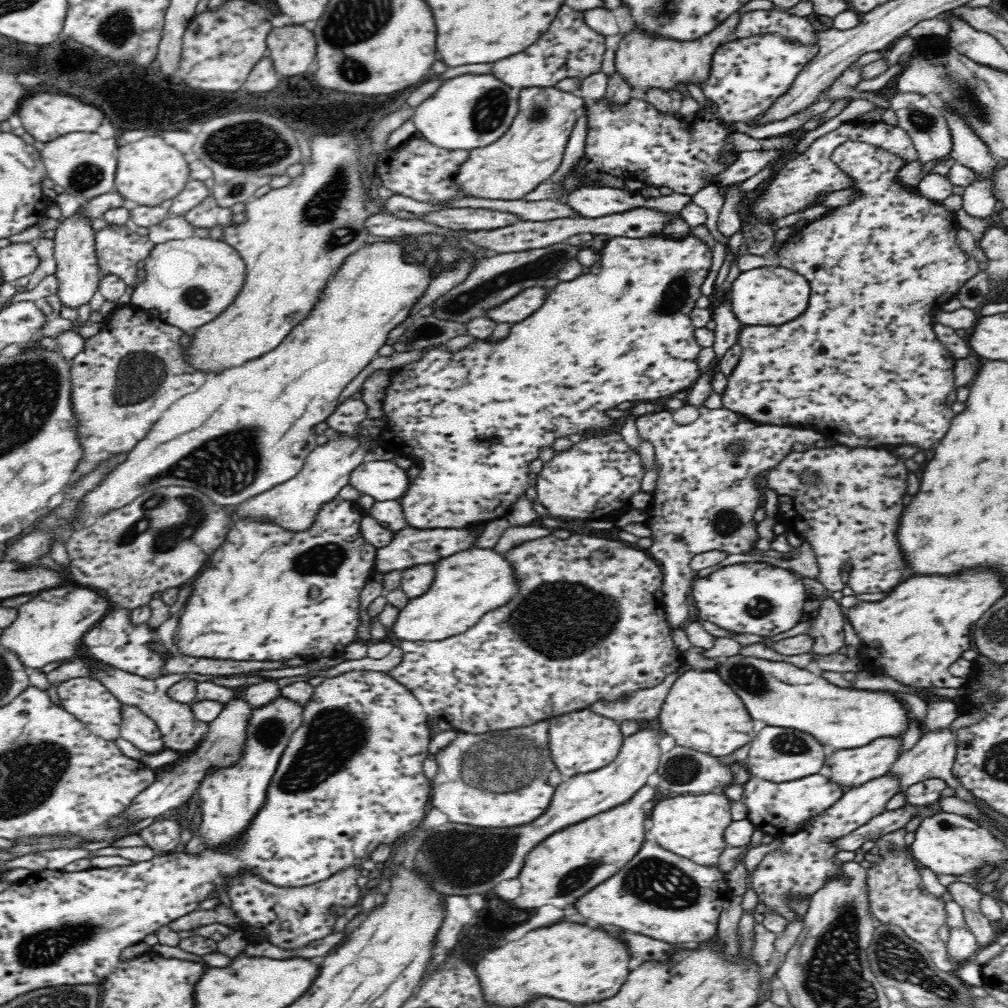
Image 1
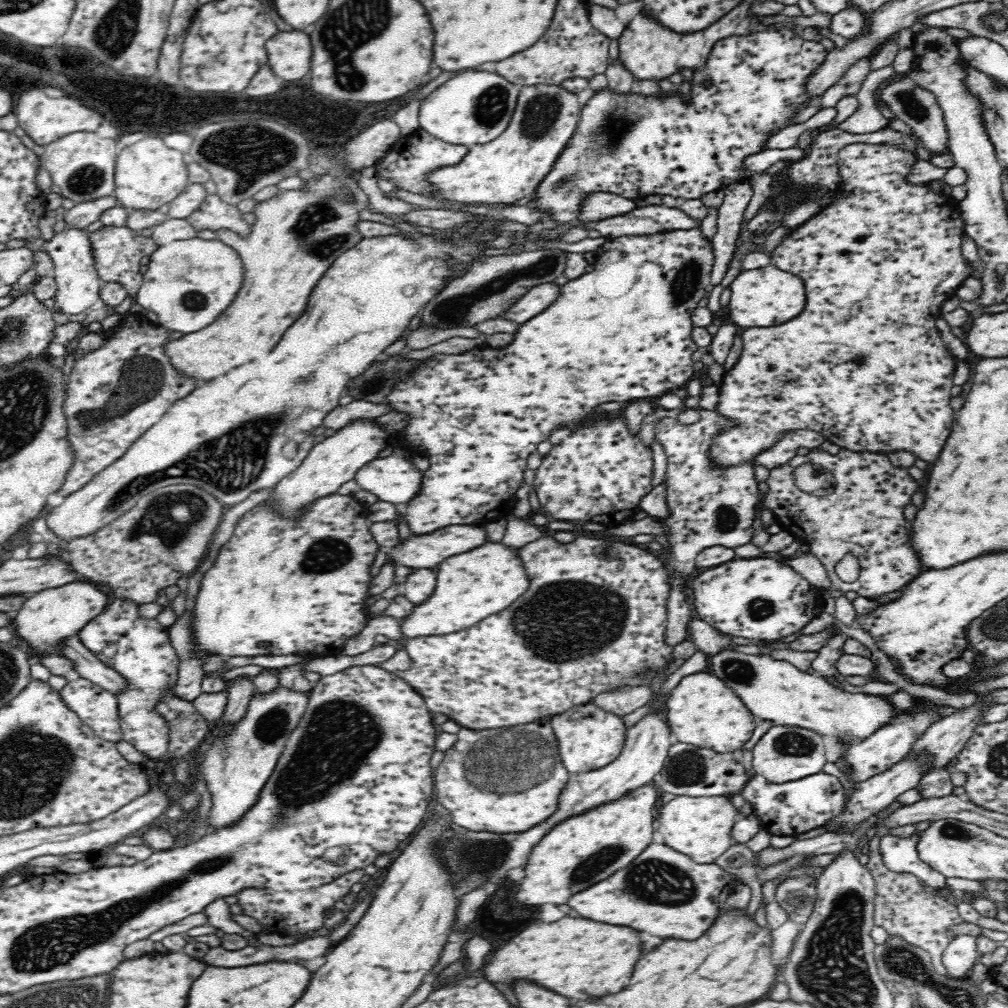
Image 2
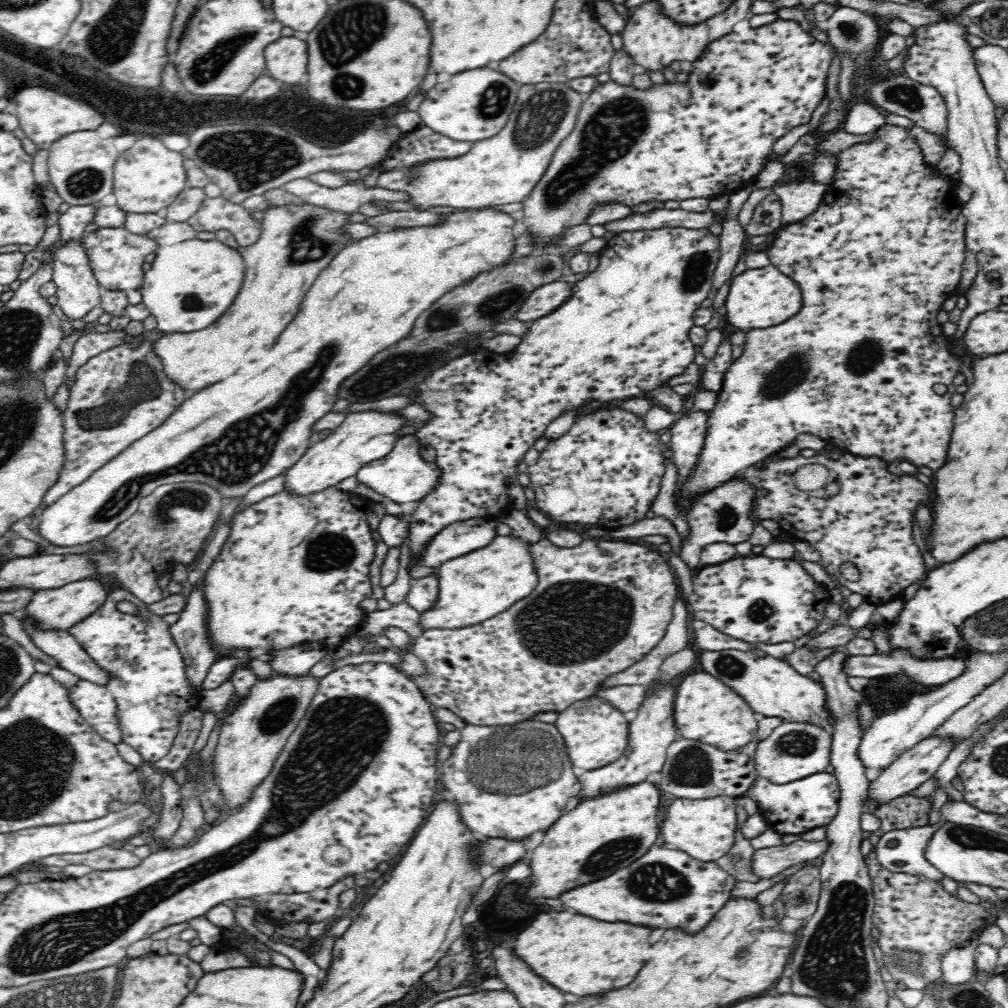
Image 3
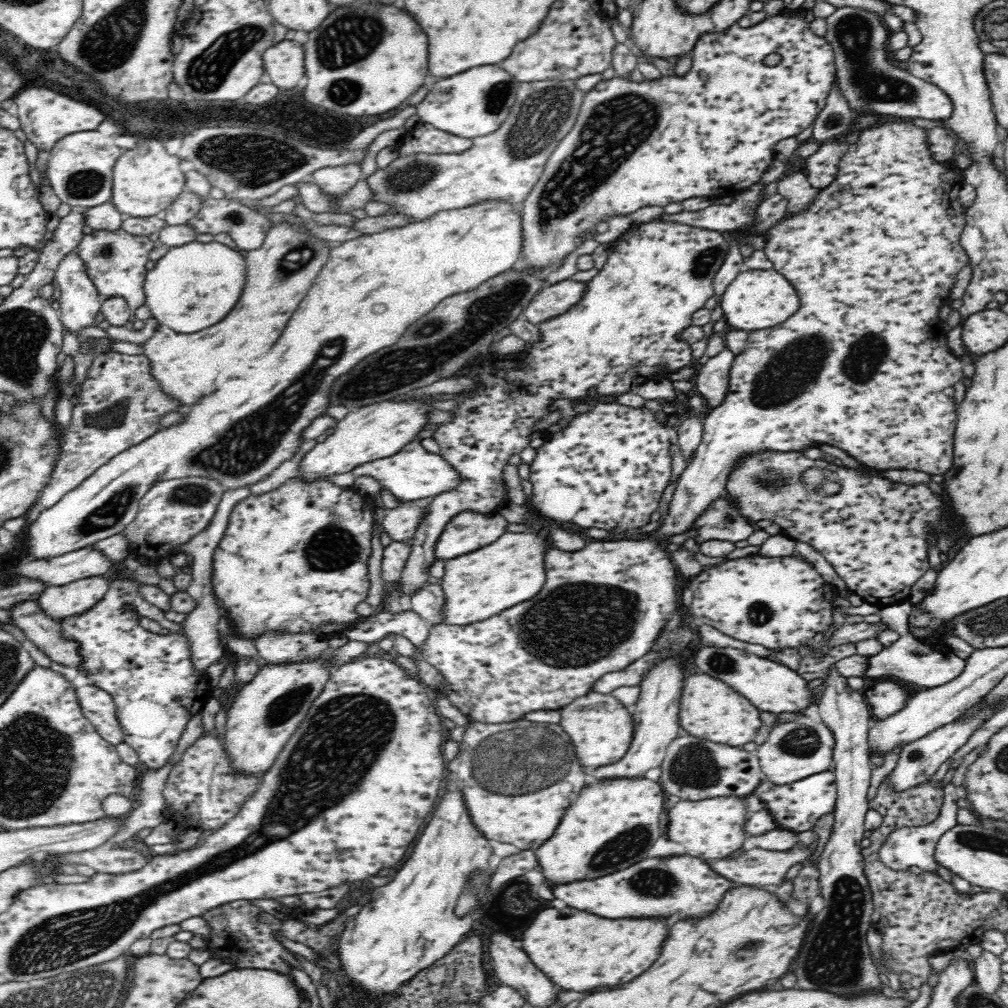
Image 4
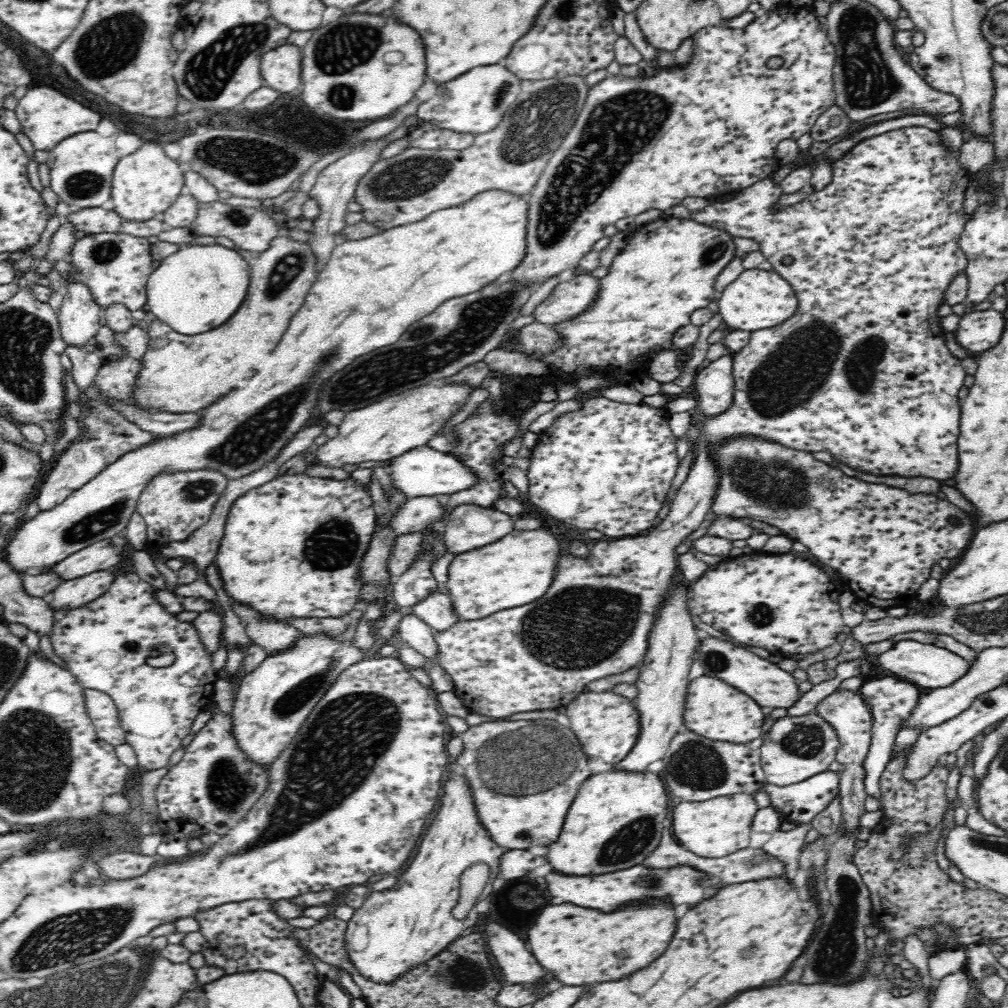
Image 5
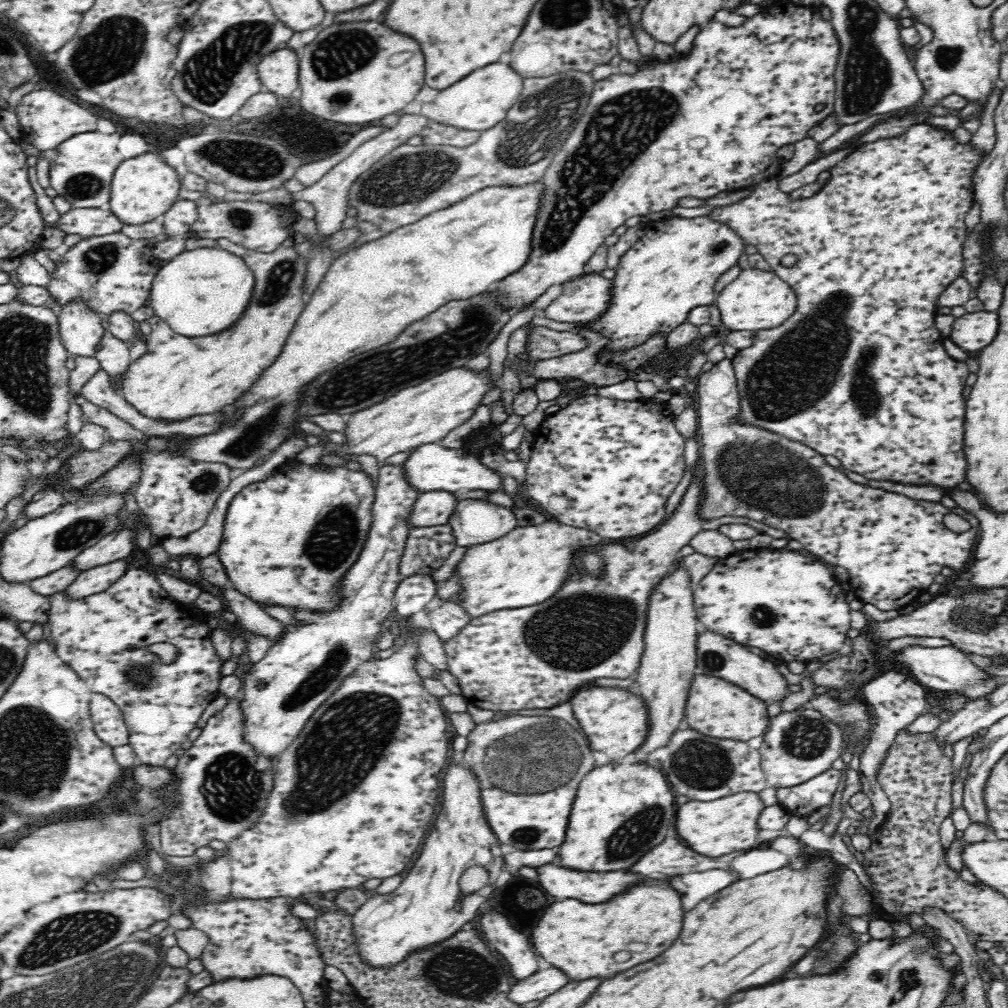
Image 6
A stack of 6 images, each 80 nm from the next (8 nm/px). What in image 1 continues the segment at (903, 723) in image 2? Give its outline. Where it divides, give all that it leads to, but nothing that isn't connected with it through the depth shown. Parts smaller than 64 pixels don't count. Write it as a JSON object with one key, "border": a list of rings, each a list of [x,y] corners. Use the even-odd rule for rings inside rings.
{"border":[[[902,734],[900,736],[880,736],[874,738],[872,742],[858,746],[856,748],[844,748],[837,751],[830,762],[825,762],[830,766],[829,770],[824,772],[828,774],[836,784],[849,789],[860,786],[864,782],[874,780],[888,774],[891,766],[897,761],[897,758],[904,752],[902,750]]]}

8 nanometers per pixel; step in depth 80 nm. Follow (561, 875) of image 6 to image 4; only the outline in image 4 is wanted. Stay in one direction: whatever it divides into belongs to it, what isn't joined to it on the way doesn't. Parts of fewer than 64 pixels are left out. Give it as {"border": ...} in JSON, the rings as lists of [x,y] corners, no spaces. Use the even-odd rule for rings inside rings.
{"border":[[[686,854],[669,859],[645,858],[626,870],[608,874],[604,878],[560,884],[554,888],[554,896],[558,900],[564,900],[568,906],[572,902],[572,908],[580,908],[604,918],[640,918],[640,916],[668,918],[676,912],[682,912],[680,918],[688,918],[688,916],[704,916],[716,910],[724,893],[736,886],[738,885],[734,882],[713,872],[703,859]]]}

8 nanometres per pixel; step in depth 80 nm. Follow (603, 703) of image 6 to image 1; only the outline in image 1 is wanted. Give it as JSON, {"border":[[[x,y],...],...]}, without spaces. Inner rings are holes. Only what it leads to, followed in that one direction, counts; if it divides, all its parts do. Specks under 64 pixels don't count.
{"border":[[[589,707],[560,714],[560,716],[550,718],[549,721],[548,738],[551,757],[557,769],[565,777],[592,772],[608,766],[620,752],[625,738],[620,731],[619,720],[596,714]]]}

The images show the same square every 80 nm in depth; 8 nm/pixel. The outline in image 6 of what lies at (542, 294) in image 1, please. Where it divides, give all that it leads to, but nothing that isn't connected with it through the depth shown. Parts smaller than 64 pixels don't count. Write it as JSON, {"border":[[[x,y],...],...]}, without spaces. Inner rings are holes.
{"border":[[[587,273],[580,276],[580,280],[572,279],[563,284],[563,292],[556,298],[542,316],[556,320],[556,322],[576,322],[578,324],[588,323],[599,319],[611,305],[613,281],[606,279],[602,274]]]}

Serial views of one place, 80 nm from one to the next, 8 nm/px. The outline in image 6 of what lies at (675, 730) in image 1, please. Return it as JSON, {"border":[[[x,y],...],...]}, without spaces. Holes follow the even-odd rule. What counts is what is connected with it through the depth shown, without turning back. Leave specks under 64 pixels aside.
{"border":[[[695,676],[685,710],[690,728],[700,730],[702,734],[708,734],[714,738],[734,739],[742,742],[747,742],[756,736],[763,736],[770,722],[766,701],[748,694],[746,690],[722,678]]]}

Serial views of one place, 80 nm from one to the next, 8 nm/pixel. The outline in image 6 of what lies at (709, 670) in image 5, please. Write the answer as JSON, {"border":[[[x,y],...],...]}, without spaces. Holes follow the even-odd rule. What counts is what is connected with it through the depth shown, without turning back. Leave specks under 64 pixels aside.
{"border":[[[710,629],[698,634],[696,646],[697,664],[698,670],[700,670],[698,674],[724,678],[724,680],[748,690],[750,694],[754,694],[754,696],[761,698],[766,703],[782,700],[788,694],[789,682],[787,682],[787,676],[782,677],[775,664],[754,654],[748,647]]]}

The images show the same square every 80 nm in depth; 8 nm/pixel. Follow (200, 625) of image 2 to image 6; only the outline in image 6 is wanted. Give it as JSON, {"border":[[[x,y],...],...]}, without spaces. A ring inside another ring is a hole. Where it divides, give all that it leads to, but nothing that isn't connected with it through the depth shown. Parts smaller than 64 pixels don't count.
{"border":[[[296,459],[288,460],[276,470],[276,474],[260,480],[260,482],[252,482],[248,486],[244,486],[230,502],[228,512],[226,512],[226,520],[224,524],[224,538],[222,544],[218,548],[217,556],[222,560],[228,578],[232,580],[234,588],[244,592],[244,596],[252,598],[260,605],[263,604],[278,604],[278,606],[287,606],[288,608],[309,608],[310,610],[330,610],[332,606],[336,606],[338,597],[336,597],[336,584],[344,573],[349,569],[356,558],[358,558],[364,543],[366,542],[368,531],[370,531],[372,523],[372,505],[375,501],[375,487],[372,484],[372,478],[366,471],[350,470],[344,466],[326,466],[319,464],[307,465]]]}

